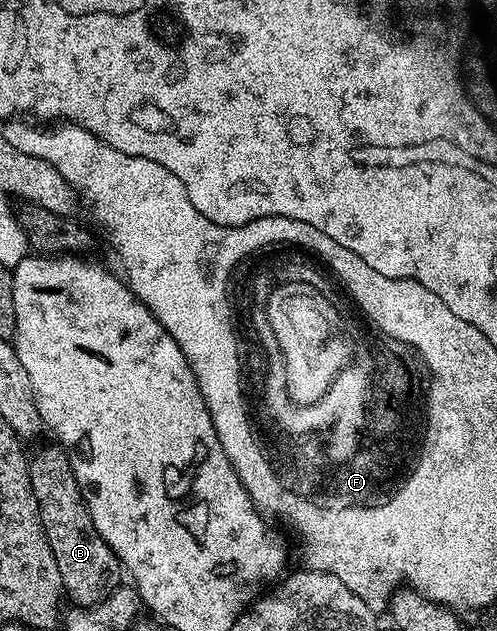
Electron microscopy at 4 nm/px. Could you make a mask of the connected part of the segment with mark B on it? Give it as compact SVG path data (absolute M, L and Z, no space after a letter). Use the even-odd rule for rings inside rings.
M58 444L50 445L41 447L36 454L32 453L27 463L33 496L39 505L41 524L45 528L49 548L53 548L53 560L57 560L57 572L61 572L66 597L71 598L70 601L77 606L96 606L120 581L119 558L111 551L109 544L105 544L101 532L97 532L93 524L93 516L89 516L89 508L83 499L83 489L77 484L77 476L73 476L70 453Z

